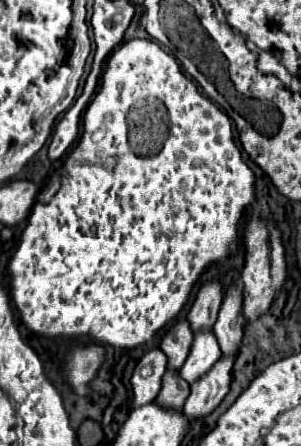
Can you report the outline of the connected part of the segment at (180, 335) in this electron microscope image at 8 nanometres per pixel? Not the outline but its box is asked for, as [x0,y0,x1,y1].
[159,321,193,369]

